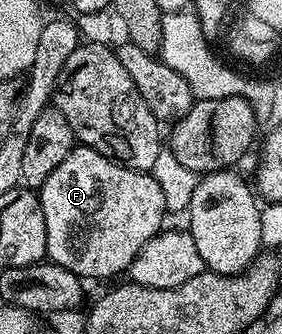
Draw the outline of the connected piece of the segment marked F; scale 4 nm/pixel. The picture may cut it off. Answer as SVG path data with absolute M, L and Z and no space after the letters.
M80 145L47 177L39 194L47 221L48 262L71 269L85 281L128 272L139 249L163 230L167 216L163 189L152 174L133 171Z

